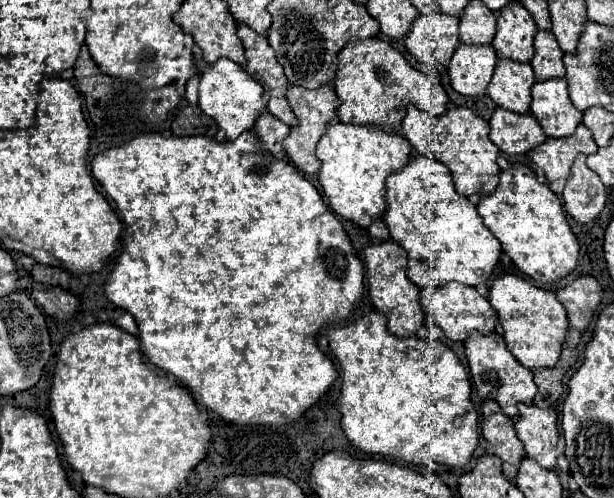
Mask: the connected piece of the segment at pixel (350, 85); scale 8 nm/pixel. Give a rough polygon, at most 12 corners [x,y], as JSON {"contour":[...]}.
{"contour":[[379,38],[339,52],[341,122],[399,128],[409,102],[449,100]]}

